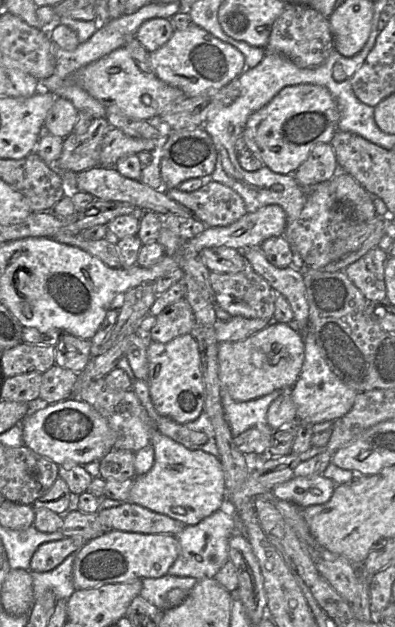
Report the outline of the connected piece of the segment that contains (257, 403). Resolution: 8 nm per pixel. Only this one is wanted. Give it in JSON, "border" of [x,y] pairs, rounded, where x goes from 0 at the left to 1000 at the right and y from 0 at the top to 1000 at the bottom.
{"border":[[[559,619],[562,648],[590,697],[643,681],[661,687],[694,687],[676,676],[673,660],[684,644],[709,628],[691,624],[633,640],[600,641]]]}

